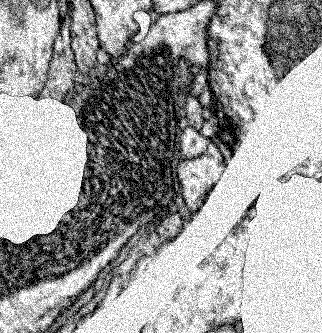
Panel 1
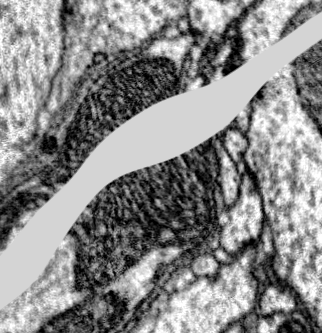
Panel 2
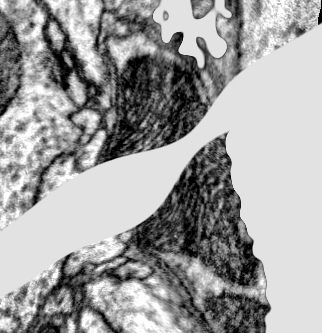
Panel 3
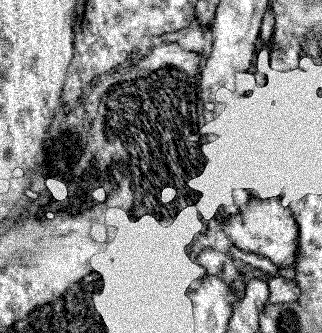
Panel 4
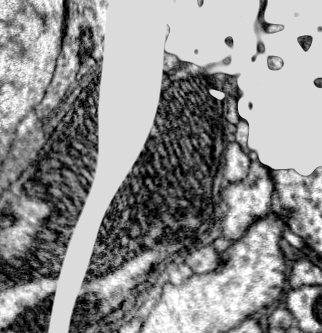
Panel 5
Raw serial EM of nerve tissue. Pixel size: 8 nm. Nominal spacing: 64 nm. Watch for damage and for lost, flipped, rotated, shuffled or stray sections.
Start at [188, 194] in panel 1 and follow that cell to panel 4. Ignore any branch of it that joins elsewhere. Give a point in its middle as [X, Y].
[264, 229]

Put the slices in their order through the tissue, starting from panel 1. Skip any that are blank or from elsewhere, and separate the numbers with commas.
1, 5, 2, 3, 4

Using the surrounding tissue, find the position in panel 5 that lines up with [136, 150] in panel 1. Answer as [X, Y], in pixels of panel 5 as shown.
[163, 160]

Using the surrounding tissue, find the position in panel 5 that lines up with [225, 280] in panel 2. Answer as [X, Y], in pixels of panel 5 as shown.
[239, 271]

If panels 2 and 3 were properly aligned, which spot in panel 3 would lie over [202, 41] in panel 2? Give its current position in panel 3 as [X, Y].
[91, 40]

